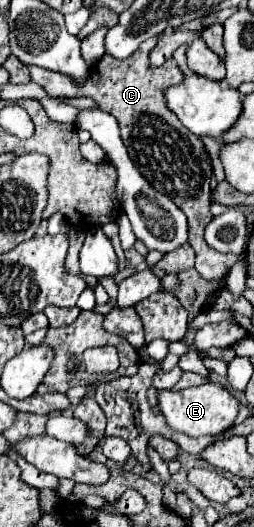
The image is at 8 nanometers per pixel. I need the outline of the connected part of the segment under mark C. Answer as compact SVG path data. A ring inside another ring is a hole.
M156 37L142 43L128 59L118 61L110 55L104 55L96 67L90 73L90 83L84 83L82 87L74 87L66 75L40 69L30 65L30 79L38 83L50 97L88 97L94 99L98 109L114 115L118 119L124 147L128 149L130 159L134 161L136 169L144 175L144 179L160 193L168 195L178 209L188 217L188 243L196 251L196 271L204 279L212 279L218 283L224 283L226 273L236 263L234 255L218 253L212 247L206 245L202 239L202 231L206 229L206 223L210 223L210 177L212 167L202 157L202 141L190 133L176 115L166 107L164 89L180 83L184 79L182 71L178 69L176 61L170 59L160 67L150 67L148 53L156 45Z

